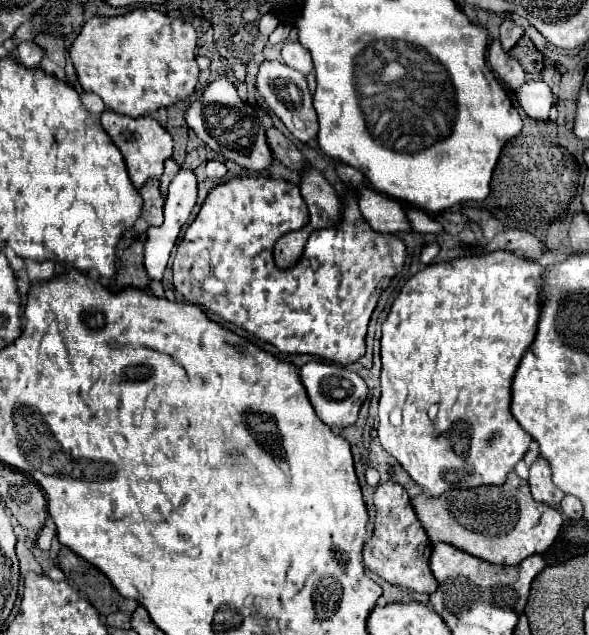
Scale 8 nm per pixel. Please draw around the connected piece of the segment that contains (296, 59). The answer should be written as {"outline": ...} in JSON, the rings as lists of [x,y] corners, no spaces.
{"outline":[[[287,42],[287,44],[283,44],[281,56],[283,56],[283,62],[285,62],[289,68],[299,70],[299,72],[305,74],[305,76],[313,70],[311,54],[309,54],[307,48],[303,48],[299,42]]]}

